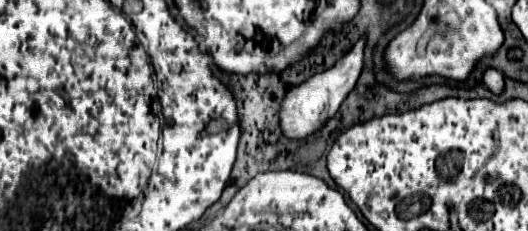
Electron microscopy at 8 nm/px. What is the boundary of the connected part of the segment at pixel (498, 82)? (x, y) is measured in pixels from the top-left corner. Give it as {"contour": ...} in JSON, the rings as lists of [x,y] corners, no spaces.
{"contour":[[[486,69],[484,71],[484,83],[486,83],[486,87],[492,91],[492,93],[502,93],[502,89],[504,89],[504,75],[500,73],[500,71],[496,71],[496,69]]]}

